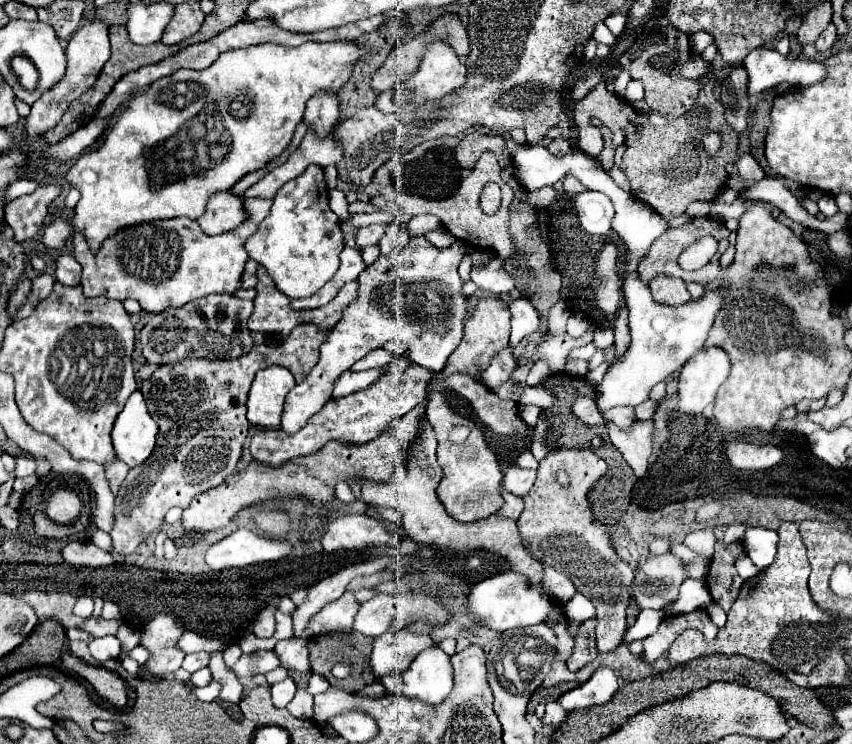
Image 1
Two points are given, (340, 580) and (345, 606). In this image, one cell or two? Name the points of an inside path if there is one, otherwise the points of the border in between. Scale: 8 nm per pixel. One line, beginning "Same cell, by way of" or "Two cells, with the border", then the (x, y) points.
Two cells, with the border (308, 637), (305, 634), (305, 630), (309, 625), (310, 619), (326, 605), (338, 600), (338, 597), (341, 597), (347, 591), (347, 588), (351, 586)

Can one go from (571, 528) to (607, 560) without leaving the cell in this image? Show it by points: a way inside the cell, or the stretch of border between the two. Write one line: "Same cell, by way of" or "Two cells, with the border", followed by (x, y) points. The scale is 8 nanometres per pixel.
Same cell, by way of (588, 532)

